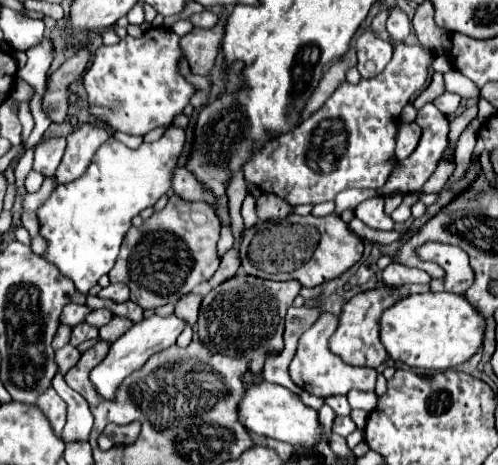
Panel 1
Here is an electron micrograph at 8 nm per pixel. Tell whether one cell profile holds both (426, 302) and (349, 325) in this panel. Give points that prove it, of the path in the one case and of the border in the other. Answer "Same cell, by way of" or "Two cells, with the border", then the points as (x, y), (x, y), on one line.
Two cells, with the border (389, 361), (386, 346), (380, 339), (380, 323), (385, 309), (395, 306), (398, 301), (405, 299), (408, 295), (425, 293), (429, 290)

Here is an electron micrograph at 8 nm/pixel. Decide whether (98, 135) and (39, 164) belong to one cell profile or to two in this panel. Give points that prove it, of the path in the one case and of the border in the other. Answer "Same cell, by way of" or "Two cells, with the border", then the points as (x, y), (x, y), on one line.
Two cells, with the border (55, 176), (56, 171), (58, 170), (60, 163), (62, 162), (67, 147), (66, 135)

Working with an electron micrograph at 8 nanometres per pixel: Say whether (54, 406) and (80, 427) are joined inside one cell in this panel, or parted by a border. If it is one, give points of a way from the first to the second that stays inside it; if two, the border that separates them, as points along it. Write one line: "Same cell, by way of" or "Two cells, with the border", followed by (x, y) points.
Two cells, with the border (51, 386), (67, 403), (67, 421), (60, 436)

